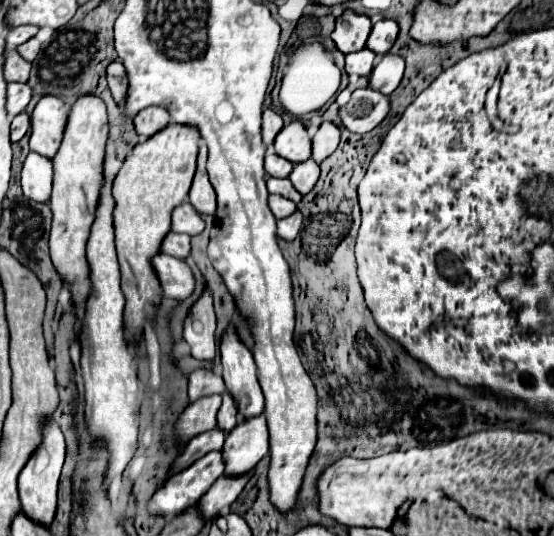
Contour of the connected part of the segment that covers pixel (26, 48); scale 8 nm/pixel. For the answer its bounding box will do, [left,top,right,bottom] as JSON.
[17,39,39,61]

